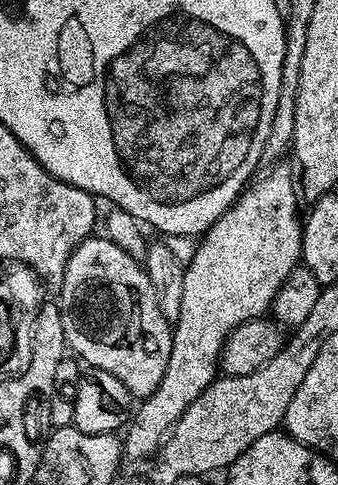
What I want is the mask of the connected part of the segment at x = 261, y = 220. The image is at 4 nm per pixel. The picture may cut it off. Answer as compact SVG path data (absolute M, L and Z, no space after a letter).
M272 166L266 172L268 175L260 174L254 181L248 183L235 204L221 217L217 217L213 226L203 232L196 242L193 261L185 266L181 313L171 332L169 365L165 365L165 377L161 377L161 385L157 385L154 393L138 404L139 408L138 406L134 408L126 424L127 436L124 434L121 439L121 451L126 458L128 455L131 459L150 460L154 456L163 446L164 439L181 417L181 413L185 413L185 409L189 409L189 405L197 401L197 397L201 397L204 389L211 384L211 380L216 378L223 346L231 331L250 319L264 318L271 310L271 302L277 297L277 289L285 285L285 277L289 277L289 273L293 273L293 269L300 266L303 257L301 207L299 211L301 199L297 194L297 183L293 178L292 168L283 166Z

